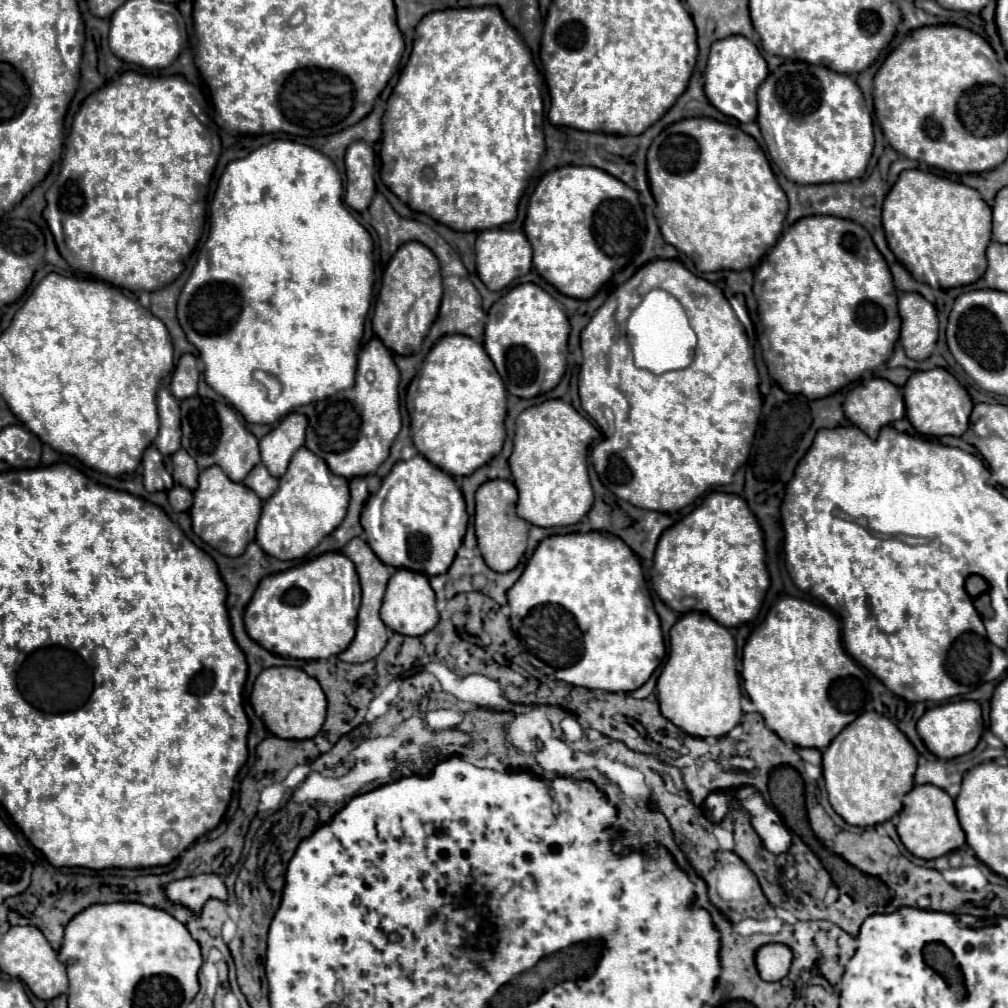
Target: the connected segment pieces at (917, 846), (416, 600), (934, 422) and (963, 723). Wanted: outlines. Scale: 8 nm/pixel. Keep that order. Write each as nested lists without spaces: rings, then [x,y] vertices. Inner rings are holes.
[[[915,785],[903,799],[897,833],[903,845],[921,859],[937,859],[965,845],[965,833],[957,821],[953,799],[935,785]]]
[[[397,569],[397,573],[387,583],[387,591],[381,605],[381,619],[395,633],[409,635],[409,637],[419,637],[431,631],[439,623],[439,613],[435,609],[435,593],[429,585],[429,579],[423,573]]]
[[[937,367],[929,371],[915,371],[903,387],[903,396],[907,419],[911,421],[917,432],[935,437],[946,435],[961,437],[965,433],[973,401],[969,393],[959,385],[959,381],[945,369]]]
[[[953,701],[953,703],[927,709],[917,723],[917,733],[923,739],[925,747],[941,759],[953,759],[953,757],[965,755],[971,749],[975,749],[975,745],[981,739],[981,733],[983,733],[981,707],[977,701]]]

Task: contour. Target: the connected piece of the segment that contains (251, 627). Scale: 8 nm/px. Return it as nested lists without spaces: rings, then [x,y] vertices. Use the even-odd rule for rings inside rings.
[[[323,553],[299,567],[267,575],[259,581],[245,609],[245,631],[267,651],[293,659],[327,659],[343,653],[355,637],[361,587],[355,565],[343,553]]]

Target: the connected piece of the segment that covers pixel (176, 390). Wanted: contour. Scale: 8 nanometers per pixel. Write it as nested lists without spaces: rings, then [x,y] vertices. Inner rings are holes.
[[[187,353],[181,355],[173,375],[171,375],[171,393],[177,399],[185,399],[197,393],[197,379],[199,379],[199,371],[197,371],[197,359],[195,355]]]

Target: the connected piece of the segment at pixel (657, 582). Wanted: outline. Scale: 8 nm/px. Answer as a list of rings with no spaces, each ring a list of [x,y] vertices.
[[[717,491],[709,493],[703,503],[695,507],[683,521],[669,527],[661,535],[655,549],[651,587],[659,599],[677,613],[701,611],[725,627],[739,627],[741,623],[753,621],[769,587],[769,573],[765,567],[763,533],[745,499]]]

